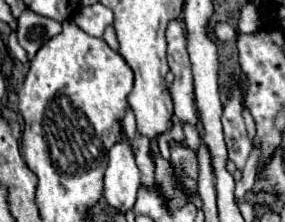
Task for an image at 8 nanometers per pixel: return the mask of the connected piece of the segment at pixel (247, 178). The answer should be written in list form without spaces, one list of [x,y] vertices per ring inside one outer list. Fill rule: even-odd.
[[[252,149],[250,153],[250,159],[242,171],[242,179],[236,183],[236,201],[240,201],[252,187],[254,187],[254,181],[256,181],[256,171],[258,171],[258,149]]]

